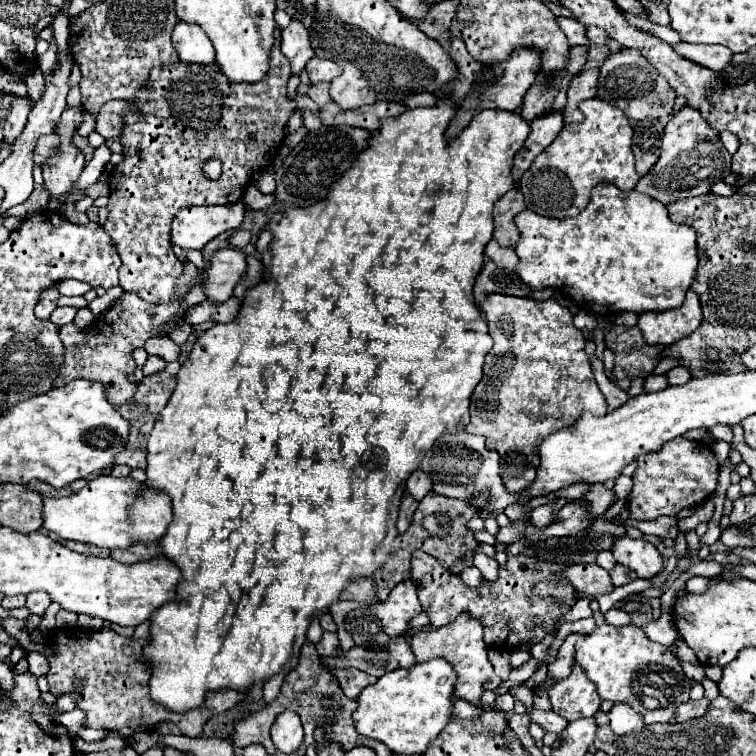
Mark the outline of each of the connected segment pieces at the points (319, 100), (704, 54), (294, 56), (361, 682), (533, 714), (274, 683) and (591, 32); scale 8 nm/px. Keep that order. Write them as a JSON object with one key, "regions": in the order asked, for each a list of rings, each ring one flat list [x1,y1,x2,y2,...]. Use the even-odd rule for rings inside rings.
{"regions":[[[330,83,310,85,310,87,308,87,308,97,310,97,318,107,322,107,322,105,326,105,326,103,332,101,332,99,330,99,330,93,328,93,328,87,330,87]],[[678,43,678,45,672,45,672,49,678,55,682,55,684,59,690,59,692,63,698,63,700,67,708,67,712,71,722,71,732,59,732,51,728,47,720,47,720,45]],[[292,19,290,25,282,31,282,53,290,61,292,73,300,73,314,57,308,31,302,23,298,23,298,19]],[[348,667,348,669,334,669,332,675,334,675,338,685,342,687,342,693,348,699,356,699,364,687,376,683,376,677,366,675,364,671,358,671,358,669,352,669,352,667]],[[532,707,532,711,530,711,530,721,538,723,544,729,544,733,554,733,554,735,560,735,568,727,568,721,562,719,558,713,542,711,536,707]],[[285,671,280,672,277,676,273,676,269,679,266,682,268,684,263,686,263,697,266,704,270,703,278,696,286,674,287,672,285,673]],[[586,27,586,37,590,39,590,43,594,43,594,45,602,45,602,43,608,43,610,39,608,39,608,35,600,29,600,27]]]}

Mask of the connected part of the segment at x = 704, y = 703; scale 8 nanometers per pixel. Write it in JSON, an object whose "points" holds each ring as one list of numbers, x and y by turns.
{"points":[[700,699,700,701,686,701,676,709,676,723,680,721,688,721,688,719,696,719,702,717,708,711,710,701,708,699]]}

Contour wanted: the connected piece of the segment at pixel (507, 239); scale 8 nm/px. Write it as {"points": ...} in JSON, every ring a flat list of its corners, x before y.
{"points":[[520,189,508,191,502,199,494,203,494,239,502,247,514,247,520,239,520,233,514,225,514,217,524,211,524,199]]}

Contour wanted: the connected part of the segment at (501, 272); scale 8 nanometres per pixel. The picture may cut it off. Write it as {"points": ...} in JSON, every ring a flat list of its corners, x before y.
{"points":[[488,261,482,269,482,273,476,279,474,285,474,299,476,305,480,305,486,295,490,293,502,293,502,295,516,295,516,297,530,297,532,289,522,283,520,275,516,271,508,271,494,261]]}

